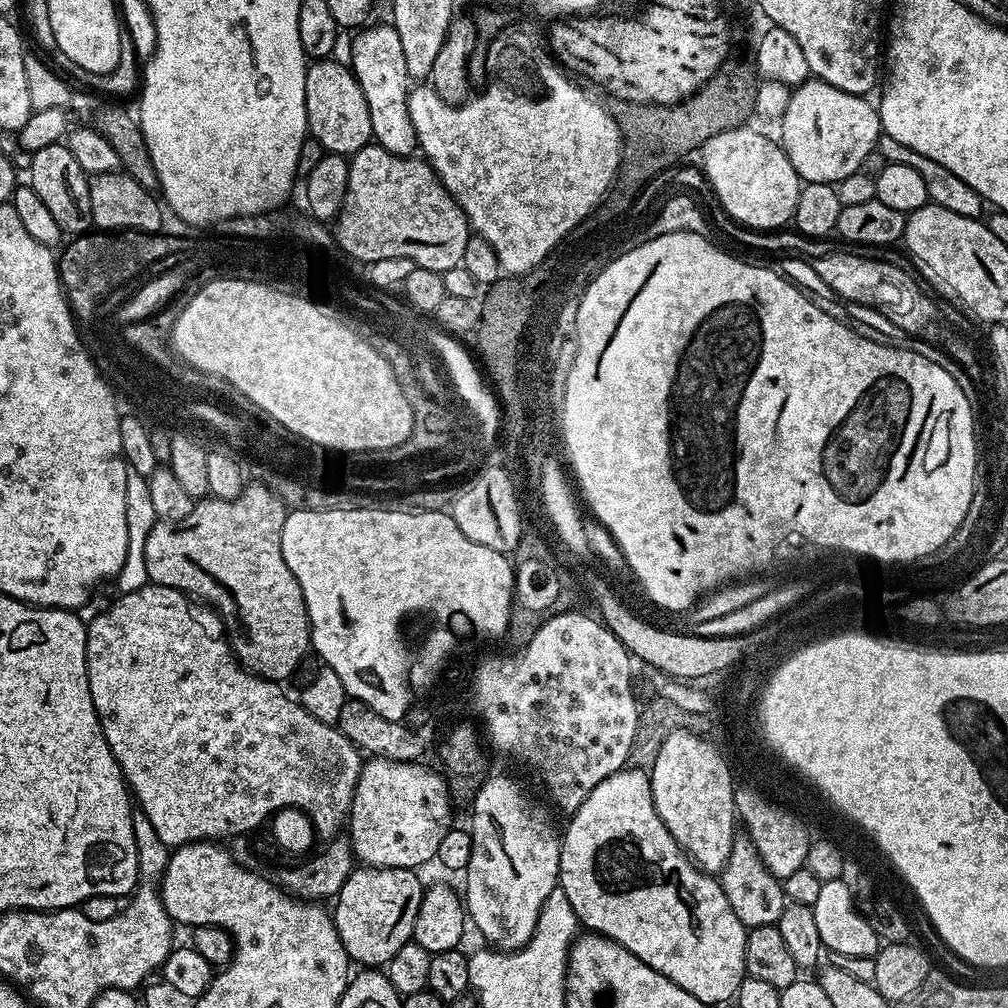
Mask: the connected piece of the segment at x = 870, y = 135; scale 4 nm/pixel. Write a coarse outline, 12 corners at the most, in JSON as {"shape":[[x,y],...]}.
{"shape":[[815,78],[778,140],[801,181],[832,184],[879,145],[879,111]]}

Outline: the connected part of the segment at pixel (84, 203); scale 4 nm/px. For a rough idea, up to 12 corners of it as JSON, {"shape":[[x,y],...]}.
{"shape":[[67,143],[31,153],[27,183],[61,233],[93,227],[88,173]]}

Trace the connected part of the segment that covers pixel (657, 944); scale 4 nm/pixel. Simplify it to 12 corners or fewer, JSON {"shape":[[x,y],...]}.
{"shape":[[649,773],[590,790],[560,842],[577,921],[705,1006],[748,929],[658,818]]}

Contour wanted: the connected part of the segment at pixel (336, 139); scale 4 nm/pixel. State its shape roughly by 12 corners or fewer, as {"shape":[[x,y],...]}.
{"shape":[[331,58],[306,70],[306,118],[325,153],[372,140],[366,94]]}

